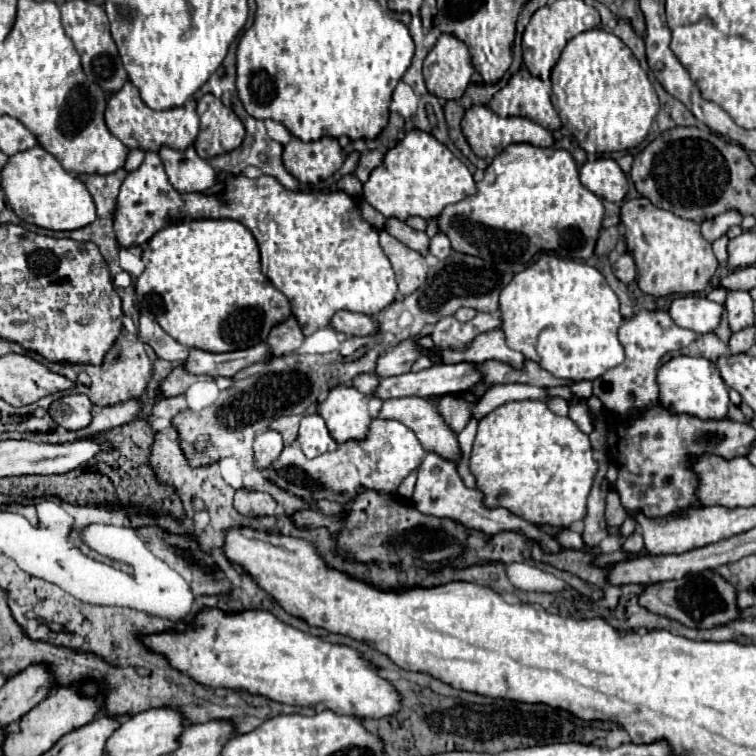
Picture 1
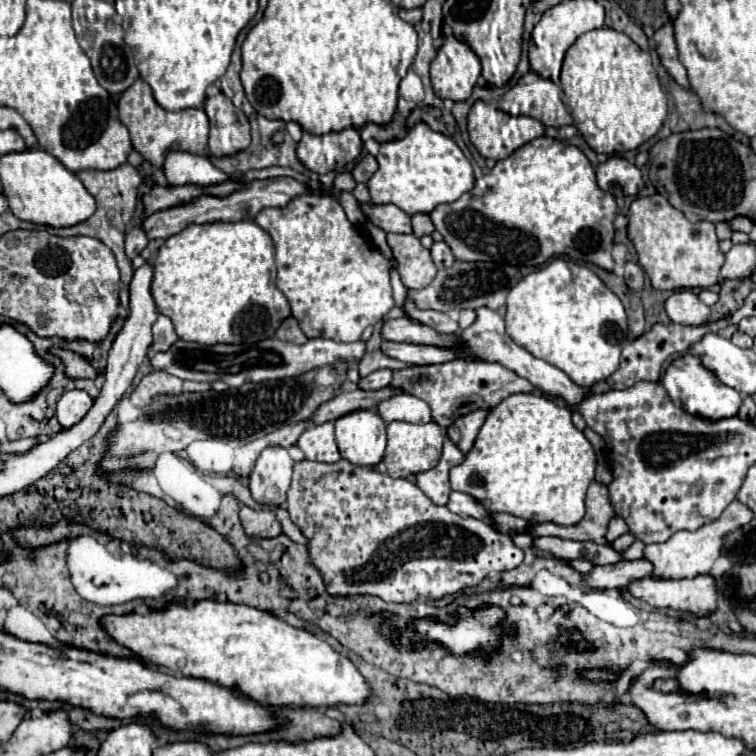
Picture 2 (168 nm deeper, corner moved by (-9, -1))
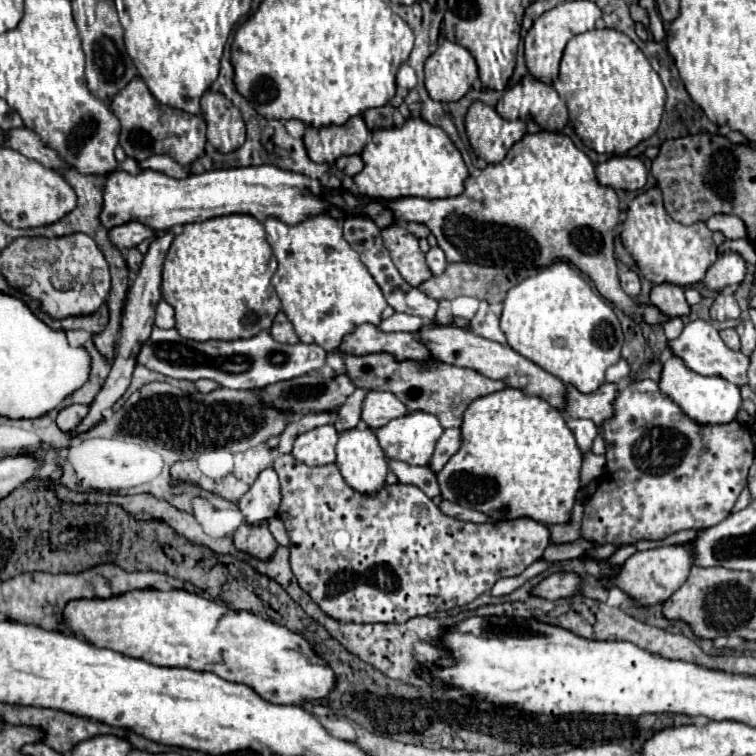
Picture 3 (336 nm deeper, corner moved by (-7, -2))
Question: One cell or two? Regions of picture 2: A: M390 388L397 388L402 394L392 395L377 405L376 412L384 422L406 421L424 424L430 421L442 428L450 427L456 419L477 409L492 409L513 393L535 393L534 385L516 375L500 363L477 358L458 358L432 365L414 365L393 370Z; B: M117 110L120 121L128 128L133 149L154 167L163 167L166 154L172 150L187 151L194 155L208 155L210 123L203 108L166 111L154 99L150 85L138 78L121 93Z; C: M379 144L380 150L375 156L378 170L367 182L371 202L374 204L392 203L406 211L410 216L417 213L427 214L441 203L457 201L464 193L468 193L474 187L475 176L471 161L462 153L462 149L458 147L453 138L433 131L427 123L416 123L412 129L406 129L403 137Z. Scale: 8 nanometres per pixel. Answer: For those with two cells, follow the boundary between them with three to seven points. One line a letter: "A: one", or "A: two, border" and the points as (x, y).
A: two, border (403, 392), (421, 398), (431, 410), (431, 418), (433, 420)
B: one
C: one

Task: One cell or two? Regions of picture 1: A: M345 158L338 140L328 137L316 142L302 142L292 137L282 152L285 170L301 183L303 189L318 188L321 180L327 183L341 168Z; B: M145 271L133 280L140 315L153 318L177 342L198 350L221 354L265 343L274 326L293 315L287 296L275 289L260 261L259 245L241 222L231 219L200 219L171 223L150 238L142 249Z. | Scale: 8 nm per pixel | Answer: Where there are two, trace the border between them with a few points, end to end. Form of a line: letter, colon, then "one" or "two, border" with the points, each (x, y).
A: one
B: one

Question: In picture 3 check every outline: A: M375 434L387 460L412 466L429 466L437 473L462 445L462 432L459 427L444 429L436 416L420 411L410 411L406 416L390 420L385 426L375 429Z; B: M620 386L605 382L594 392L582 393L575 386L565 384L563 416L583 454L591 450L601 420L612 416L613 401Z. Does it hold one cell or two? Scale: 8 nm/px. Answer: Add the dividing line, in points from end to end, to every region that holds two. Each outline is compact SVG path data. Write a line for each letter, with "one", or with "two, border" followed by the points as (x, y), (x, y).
A: two, border (444, 429), (434, 446), (429, 465)
B: two, border (565, 417), (587, 418), (598, 425)

